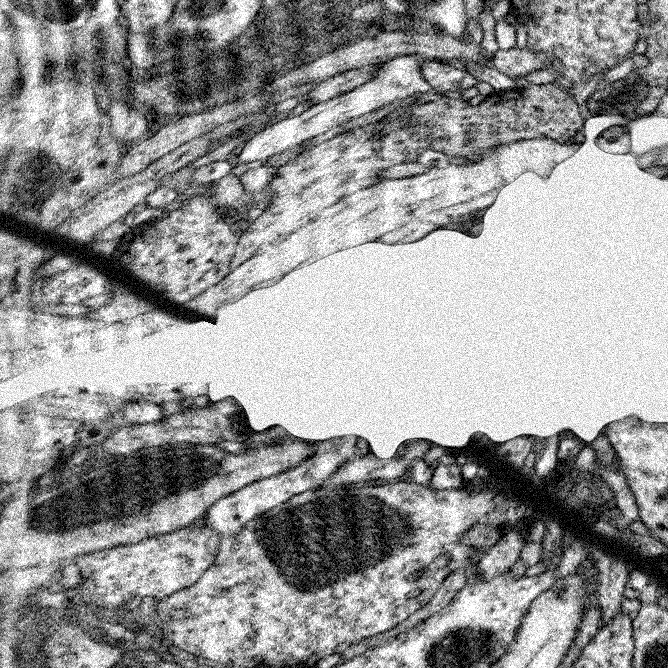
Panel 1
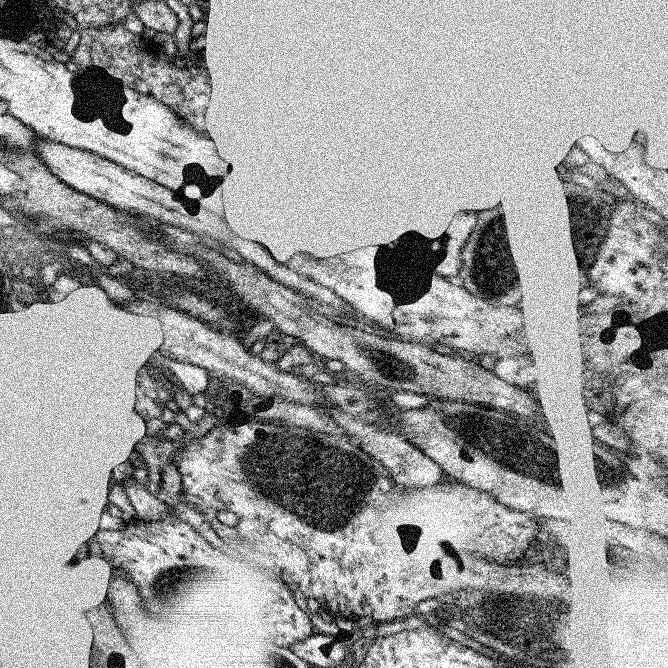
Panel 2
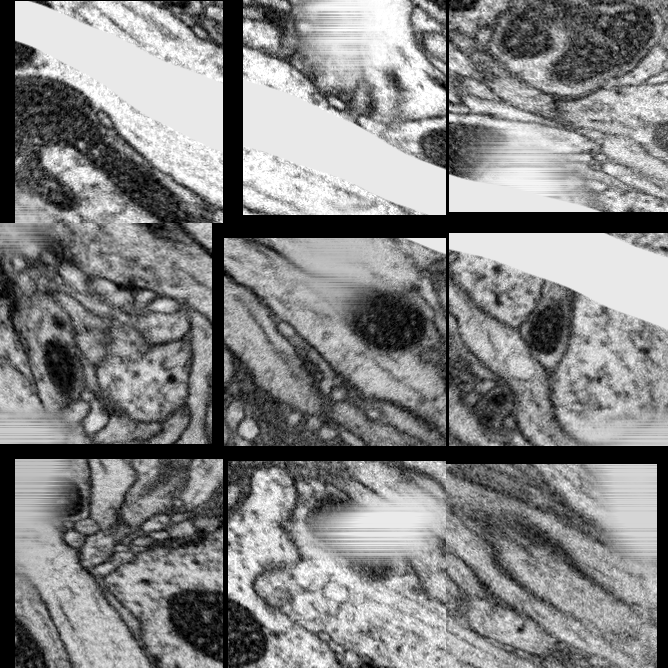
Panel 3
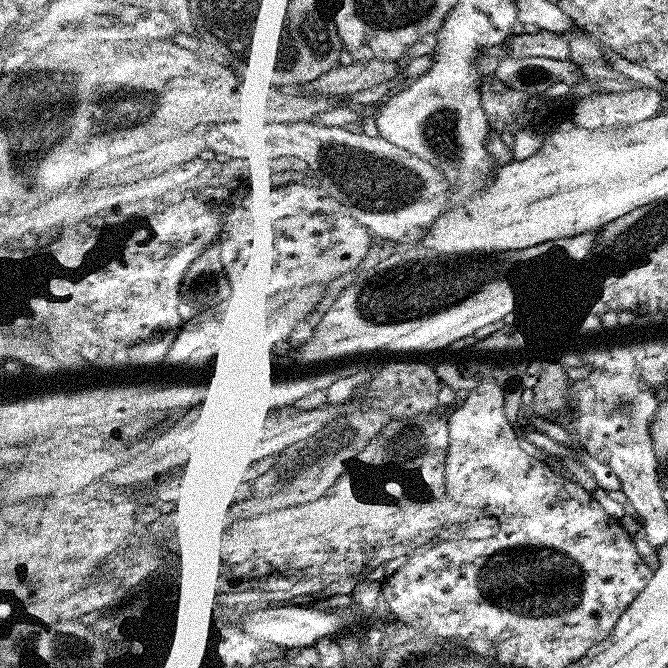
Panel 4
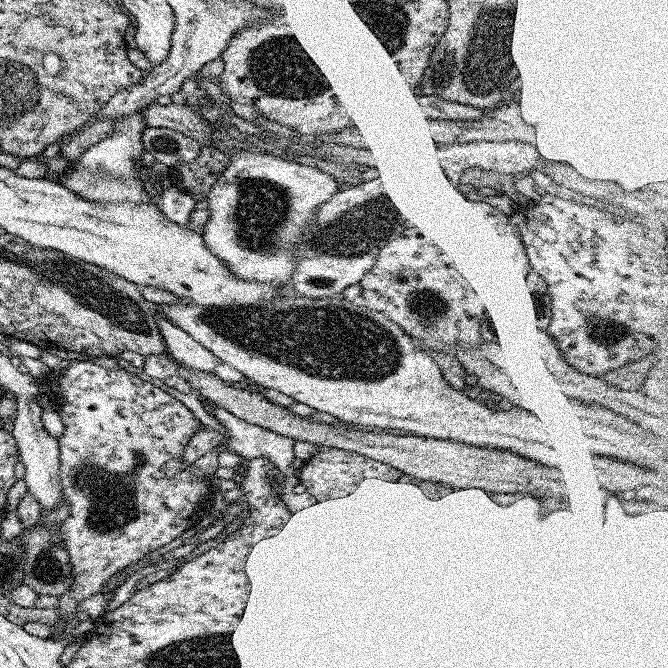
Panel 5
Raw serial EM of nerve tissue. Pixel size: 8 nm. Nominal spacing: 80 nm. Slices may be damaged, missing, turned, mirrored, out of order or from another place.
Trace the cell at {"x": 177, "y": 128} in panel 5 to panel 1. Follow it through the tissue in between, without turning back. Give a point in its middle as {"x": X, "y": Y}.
{"x": 514, "y": 64}

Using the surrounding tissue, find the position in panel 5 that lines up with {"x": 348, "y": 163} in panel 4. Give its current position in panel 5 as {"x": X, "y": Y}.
{"x": 374, "y": 209}

